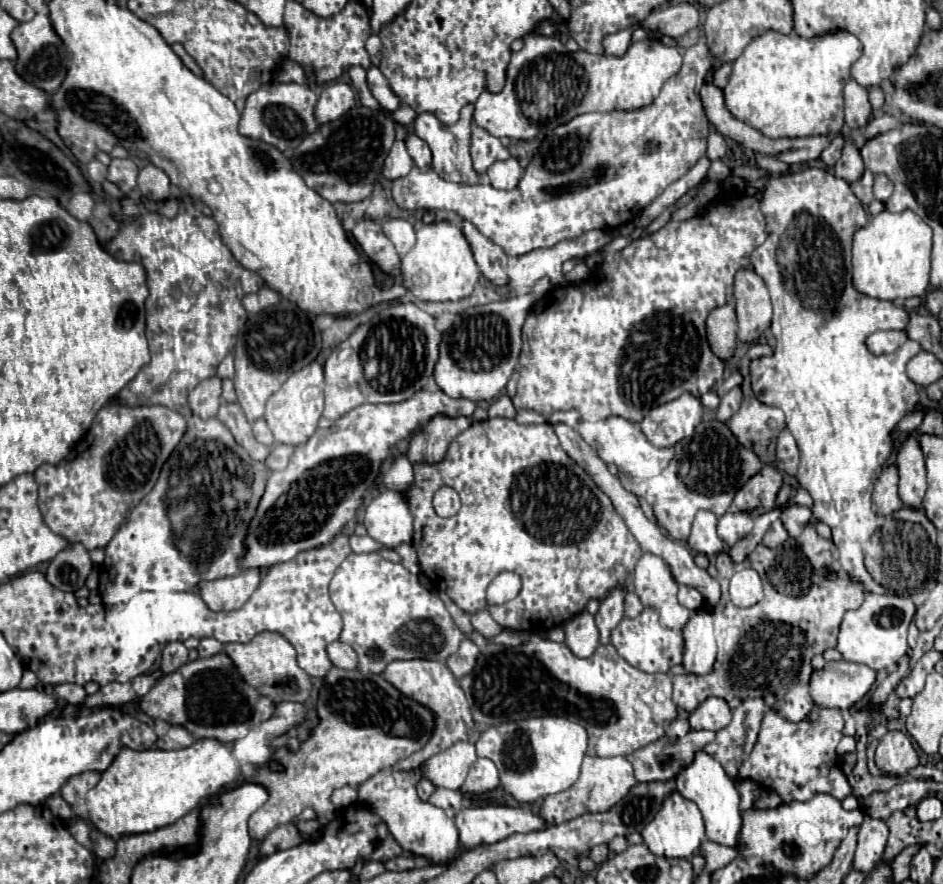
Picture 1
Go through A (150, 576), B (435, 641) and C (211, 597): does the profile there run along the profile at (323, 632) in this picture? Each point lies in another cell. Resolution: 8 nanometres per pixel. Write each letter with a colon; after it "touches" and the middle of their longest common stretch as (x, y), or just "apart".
A: touches (164, 590)
B: touches (330, 597)
C: touches (226, 610)

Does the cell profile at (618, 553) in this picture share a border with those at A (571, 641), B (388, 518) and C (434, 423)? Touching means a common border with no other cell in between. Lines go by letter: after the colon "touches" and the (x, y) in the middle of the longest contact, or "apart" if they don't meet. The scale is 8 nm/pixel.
A: touches (573, 615)
B: touches (412, 516)
C: touches (446, 449)

